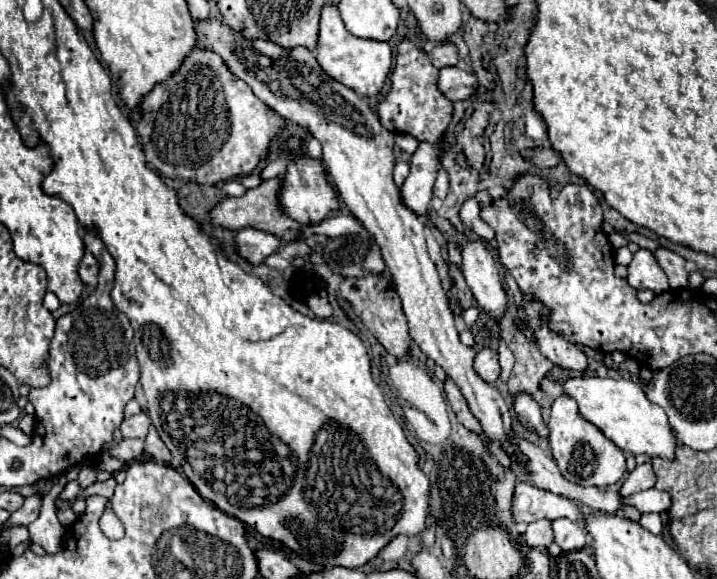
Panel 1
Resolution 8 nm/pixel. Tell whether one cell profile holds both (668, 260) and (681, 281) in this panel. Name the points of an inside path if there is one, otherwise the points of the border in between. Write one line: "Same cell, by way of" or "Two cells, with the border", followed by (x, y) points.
Same cell, by way of (669, 272)

